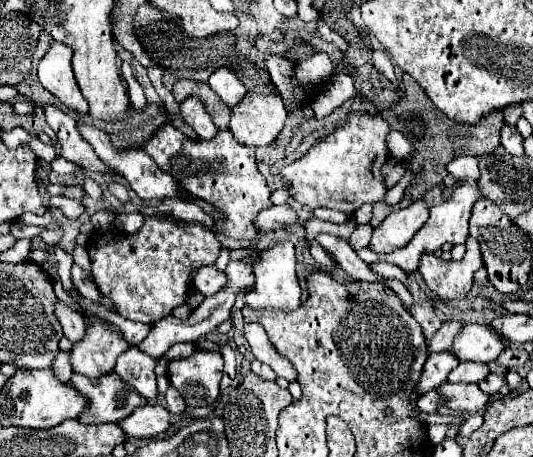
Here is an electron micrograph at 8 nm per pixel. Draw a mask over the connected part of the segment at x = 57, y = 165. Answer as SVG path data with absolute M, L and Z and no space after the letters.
M55 157L49 165L51 165L51 169L53 169L55 173L73 173L73 175L81 175L81 167L73 165L73 163L67 163L67 161L61 159L61 157Z

